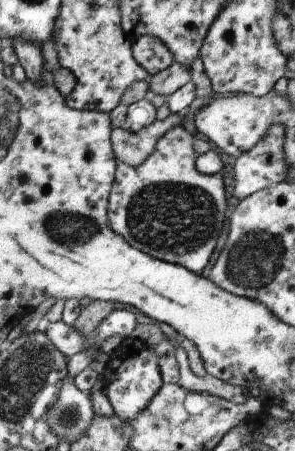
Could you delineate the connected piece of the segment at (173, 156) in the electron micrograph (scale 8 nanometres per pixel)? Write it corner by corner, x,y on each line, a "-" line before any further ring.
183,125
173,126
159,140
149,158
139,166
118,161
110,190
109,228
139,252
183,266
201,275
207,266
223,225
227,200
223,171
201,174
196,168
195,137

